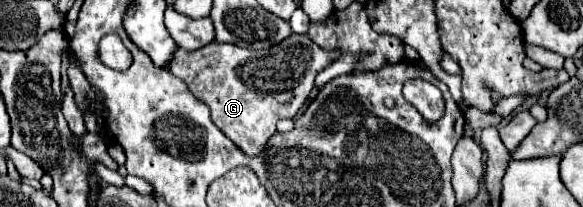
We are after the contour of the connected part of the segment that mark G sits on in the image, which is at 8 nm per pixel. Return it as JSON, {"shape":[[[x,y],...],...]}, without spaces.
{"shape":[[[292,34],[268,50],[246,50],[234,44],[212,42],[200,50],[176,50],[170,70],[186,82],[188,90],[210,106],[212,122],[246,154],[258,156],[266,150],[282,118],[294,118],[308,100],[314,78],[334,58],[316,46],[308,34]]]}

